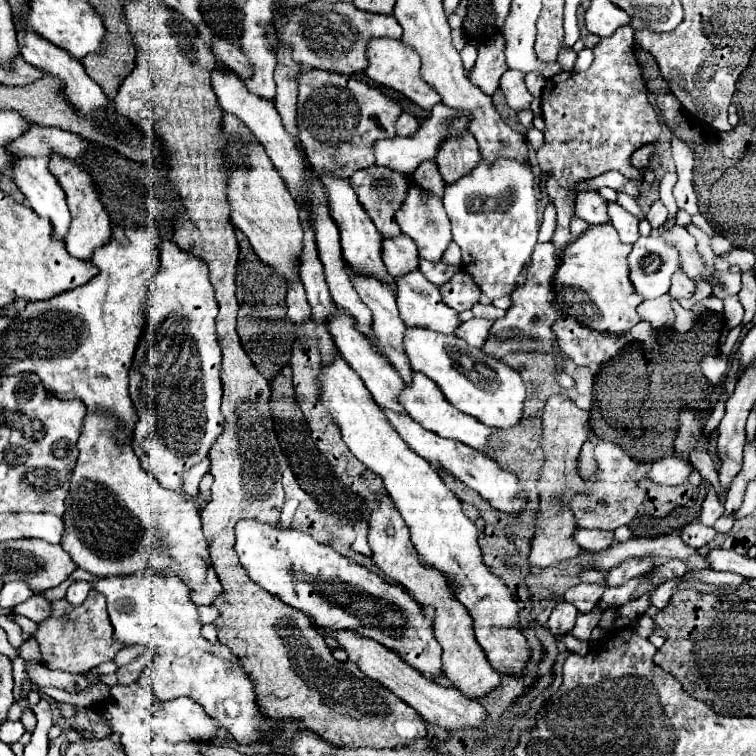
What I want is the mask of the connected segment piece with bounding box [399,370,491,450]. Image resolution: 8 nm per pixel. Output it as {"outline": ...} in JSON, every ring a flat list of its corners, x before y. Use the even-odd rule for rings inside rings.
{"outline":[[413,370,413,380,409,384,403,386,403,396,399,396,399,402,403,404,405,412,417,420,423,428,437,432,443,438,451,438,451,440,459,440,475,450,487,450,487,436,491,434,491,428,487,428,485,424,481,424,479,420,475,420,473,416,467,416,465,412,459,412,449,400,445,400,443,392,439,392,439,386]]}

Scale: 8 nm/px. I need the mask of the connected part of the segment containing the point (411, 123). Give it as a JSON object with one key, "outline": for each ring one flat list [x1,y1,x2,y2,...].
{"outline":[[403,112,403,114,399,116,399,120,395,122,395,132,397,132,399,136,411,136,417,128,419,128,419,122,417,122,411,114,407,114,407,112]]}

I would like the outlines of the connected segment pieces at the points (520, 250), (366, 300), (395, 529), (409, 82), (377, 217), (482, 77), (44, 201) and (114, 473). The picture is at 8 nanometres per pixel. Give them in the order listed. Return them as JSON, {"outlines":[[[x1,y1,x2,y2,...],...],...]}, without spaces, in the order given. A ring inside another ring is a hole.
{"outlines":[[[497,156,493,162,481,158,479,164,469,174,461,176,457,182,445,184,443,206,451,220,453,240,459,244,463,252,463,270,473,276,475,284,489,300,509,296,509,292,513,292,515,284,523,280,525,274,523,268,529,264,533,246,537,244,539,220,537,220,537,198,533,182,535,176,529,162,515,160,509,156]],[[347,264,347,272,351,274,351,282,355,284,355,290,359,292,359,298,363,300,363,304,367,304,367,308,373,314,373,324,371,324,373,342,371,342,371,346,375,348,375,352,383,354,389,360,389,364,399,372,399,376,405,382,409,382,411,380,411,366,409,366,409,360,407,360,407,356,403,352,403,332,405,332,405,324,399,318,399,312,397,312,397,304,395,304,395,296,393,296,391,286,385,280,359,274,355,268,351,268,351,264]],[[369,470,361,474,361,480,375,492,375,498,377,498,377,506,375,510,371,510,371,516,369,516,369,534,367,534,367,540,373,552,373,562,379,568,383,568,383,572,391,580,405,586,407,592,419,604,427,604,437,610,437,620,433,622,433,630,435,630,437,642,443,648,443,672,447,680,451,682,451,686,461,690,467,698,479,698,479,696,489,694,495,686,499,686,499,674,491,668,483,648,475,640,473,620,467,608,459,600,453,598,449,586,445,584,445,576,439,570,419,560,415,546,411,544,411,534,409,534,407,524,403,522,399,512,395,512,393,500,387,496,387,492,383,492,383,480,373,476]],[[393,38,369,40,365,74,367,74,373,82,377,82,377,84,401,92,403,96,407,96,409,100,413,100,417,106,421,106,421,108,425,108,425,110,431,110,435,104,441,102,441,98,439,98,439,94,437,94,429,84,425,84,425,82,421,80,419,68,421,68,421,62,419,62,419,56,415,54,415,50,403,46,399,40,393,40]],[[369,166,355,172,351,184,379,232,385,236,397,236,401,230,395,222,395,212,405,200,405,176,383,166]],[[497,36,495,42,487,42,479,46,479,56,475,66,469,72,469,80,481,88,485,94,493,94,499,88,499,78,507,70,503,58,503,38]],[[15,158,15,164,13,164,13,178,15,178,15,184,19,186,19,190,25,194,27,198,27,204,43,218,49,218,51,220,51,226,53,226,53,238,59,240,59,242,65,242,67,238,67,228,71,224,71,216,69,216,69,208,67,208,67,196,63,192,63,188,59,186,59,182,55,180,55,176,49,172,47,168,49,164,49,158]],[[87,410,83,432,77,442,79,458,71,474,71,486,65,500,63,520,67,524,67,532,63,534,61,546,69,552,69,556,79,568,91,572,95,578,127,576,127,572,157,570,163,576,179,576,197,596,199,606,211,606,219,598,219,592,223,592,223,586,215,576,215,568,211,568,211,556,201,530,199,510,195,508,195,504,187,502,177,492,161,488,161,484,139,464,139,458,133,450,133,442,133,434,123,428,123,422,115,420,111,412],[115,432,125,434,125,438,119,440]]]}

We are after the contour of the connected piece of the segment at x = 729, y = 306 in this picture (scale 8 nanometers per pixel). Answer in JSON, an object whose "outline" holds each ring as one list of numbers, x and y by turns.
{"outline":[[727,296,723,302,725,302,725,312,723,312,725,314,725,324,729,328,741,324,741,320,743,320,743,306,739,302,739,296]]}

